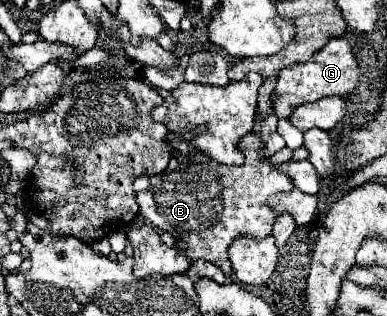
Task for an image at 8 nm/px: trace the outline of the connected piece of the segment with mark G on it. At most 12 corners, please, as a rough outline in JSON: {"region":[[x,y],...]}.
{"region":[[332,37],[310,61],[278,75],[274,113],[358,85],[356,57]]}

